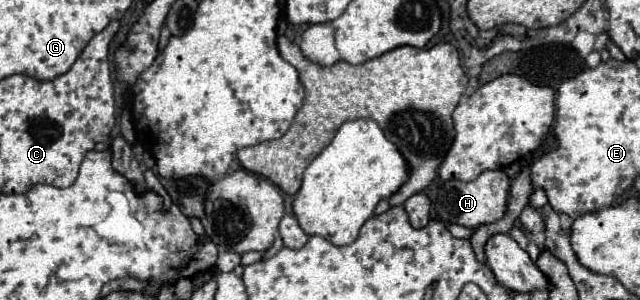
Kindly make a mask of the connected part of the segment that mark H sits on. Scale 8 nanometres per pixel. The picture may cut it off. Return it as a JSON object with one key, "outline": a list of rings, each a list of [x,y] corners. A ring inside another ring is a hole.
{"outline":[[[483,171],[475,181],[459,181],[459,179],[451,179],[445,181],[439,191],[437,197],[433,199],[433,219],[451,225],[463,225],[469,229],[475,229],[481,223],[493,223],[497,219],[503,217],[505,213],[505,205],[507,205],[507,195],[509,195],[510,178],[501,171]]]}

